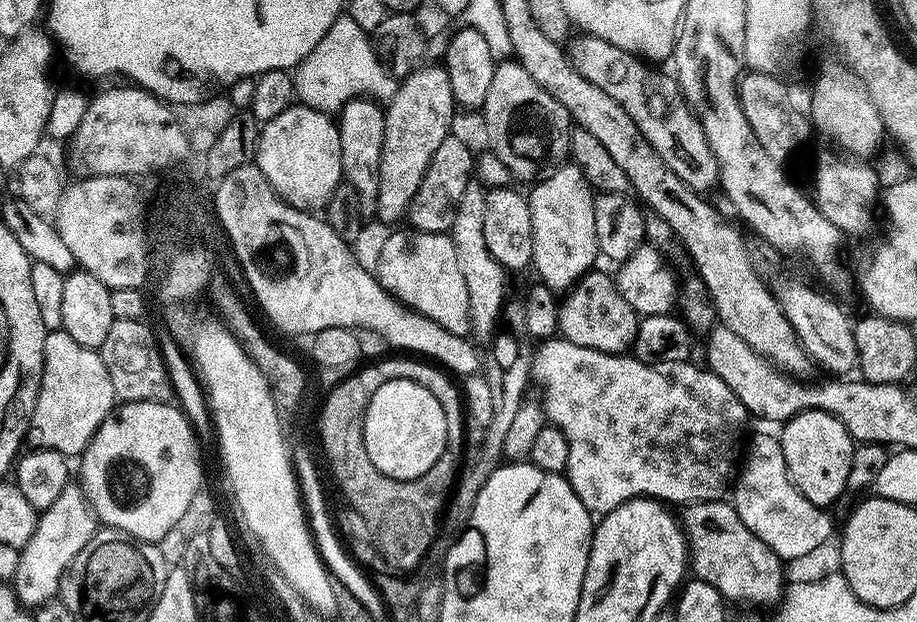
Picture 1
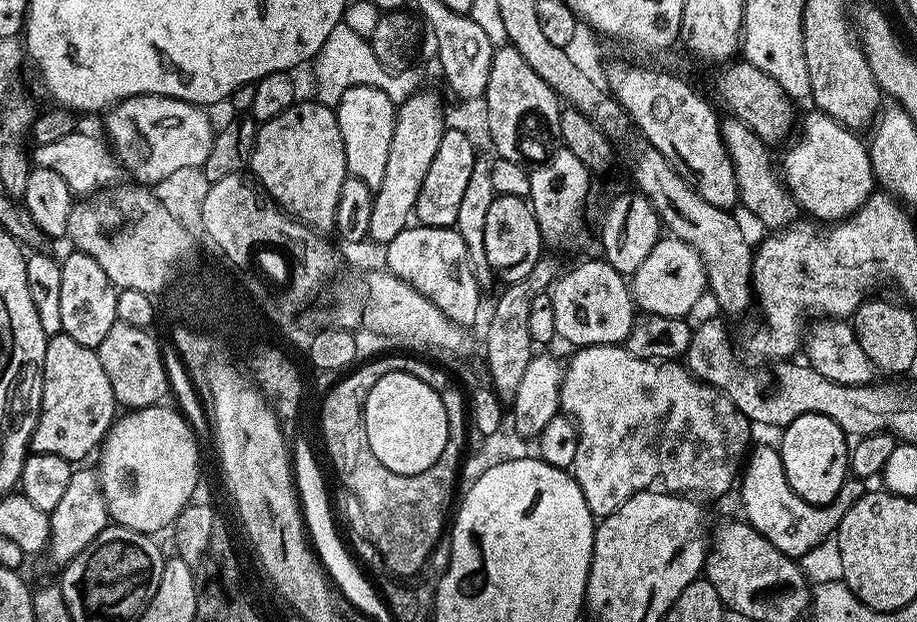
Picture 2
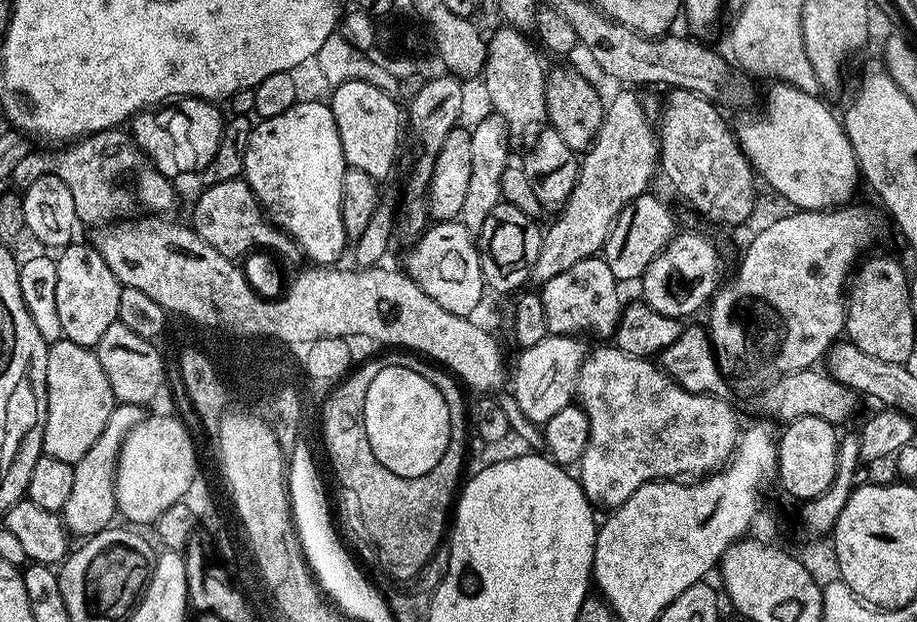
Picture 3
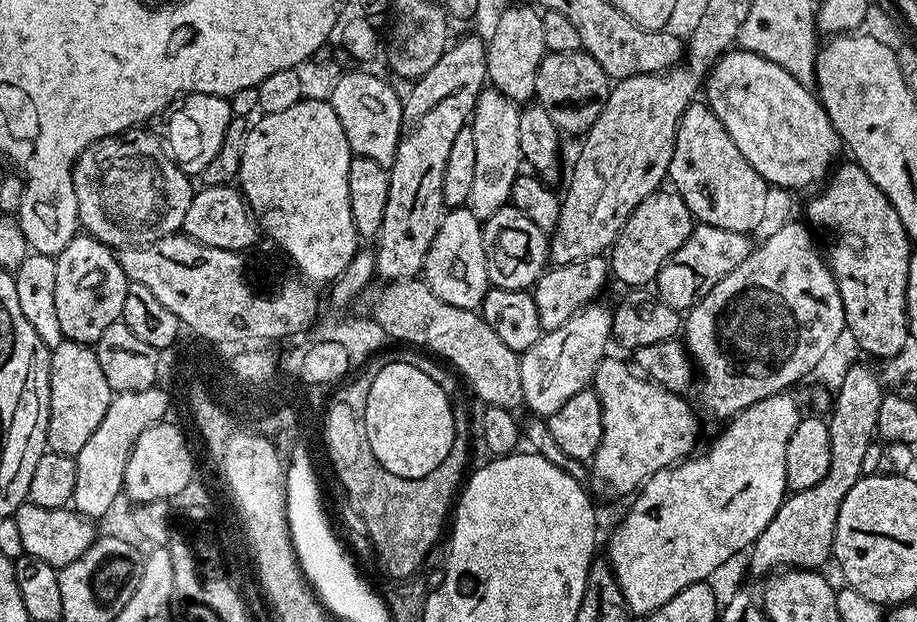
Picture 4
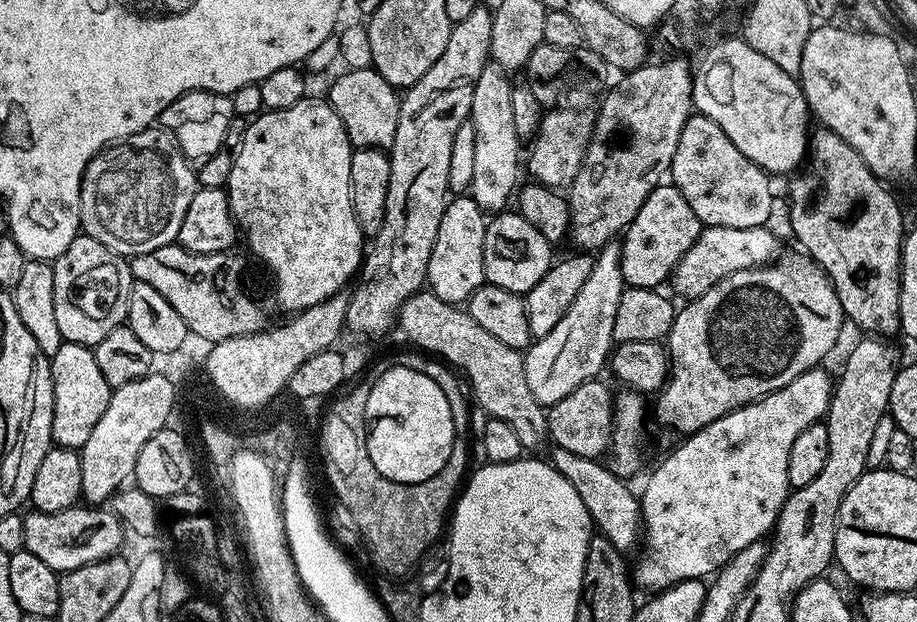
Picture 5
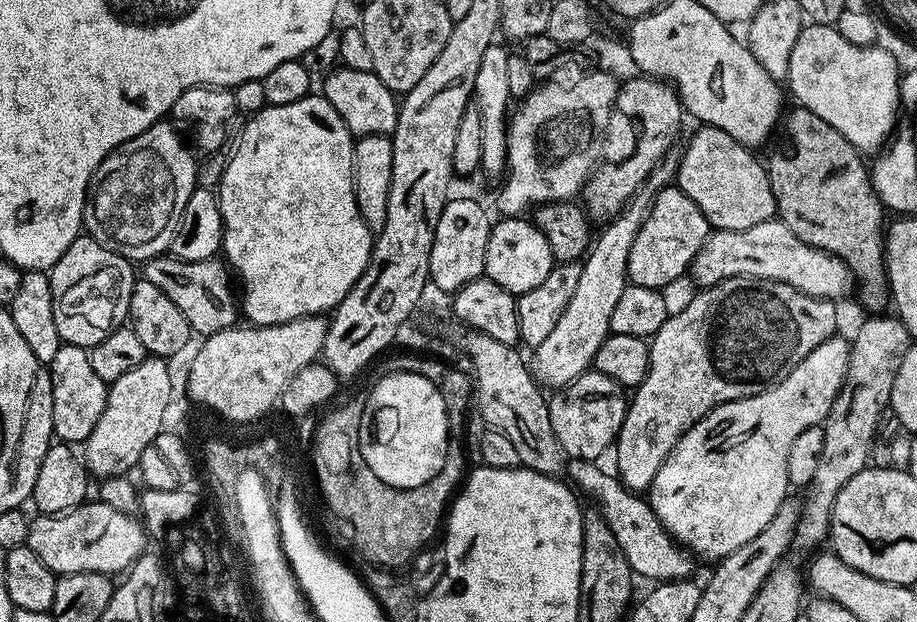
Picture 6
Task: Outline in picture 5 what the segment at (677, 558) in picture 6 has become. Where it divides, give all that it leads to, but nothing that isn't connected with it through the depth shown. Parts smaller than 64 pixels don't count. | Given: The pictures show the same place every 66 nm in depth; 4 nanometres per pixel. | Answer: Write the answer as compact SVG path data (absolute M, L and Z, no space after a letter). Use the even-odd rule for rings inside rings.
M553 447L551 449L550 463L552 467L578 490L578 498L586 505L590 514L595 531L606 537L622 553L631 553L632 547L637 547L642 536L642 521L640 518L640 501L637 493L628 489L629 481L623 476L616 476L612 473L611 467L599 459L591 460L582 458L582 454L574 454L570 450L562 450ZM604 463L604 464L600 464ZM636 544L636 545L635 545Z

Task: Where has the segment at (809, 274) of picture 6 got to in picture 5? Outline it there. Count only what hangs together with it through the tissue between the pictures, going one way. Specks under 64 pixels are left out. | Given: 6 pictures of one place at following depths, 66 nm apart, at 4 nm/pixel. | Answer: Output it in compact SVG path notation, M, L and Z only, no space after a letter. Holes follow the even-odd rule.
M704 226L700 236L682 254L678 266L672 271L670 284L676 287L676 292L684 296L685 301L697 300L710 286L722 282L730 274L738 270L762 268L771 264L781 255L780 240L771 232L771 227L763 228L735 228L734 226Z

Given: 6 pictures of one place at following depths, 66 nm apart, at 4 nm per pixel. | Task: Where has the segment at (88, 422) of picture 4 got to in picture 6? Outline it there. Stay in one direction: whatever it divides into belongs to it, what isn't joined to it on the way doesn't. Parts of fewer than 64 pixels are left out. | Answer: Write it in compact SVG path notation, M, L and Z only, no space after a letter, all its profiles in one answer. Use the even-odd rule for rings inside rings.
M61 343L50 365L52 377L52 431L57 441L73 446L83 445L90 438L102 410L106 410L108 385L98 378L94 366L90 366L89 349Z

